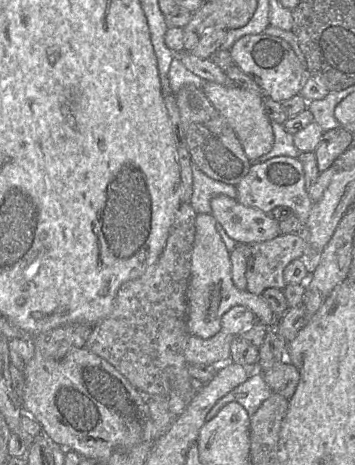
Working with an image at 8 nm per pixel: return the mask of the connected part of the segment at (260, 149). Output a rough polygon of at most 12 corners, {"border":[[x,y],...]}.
{"border":[[204,82],[253,163],[274,133],[264,97],[236,85]]}

